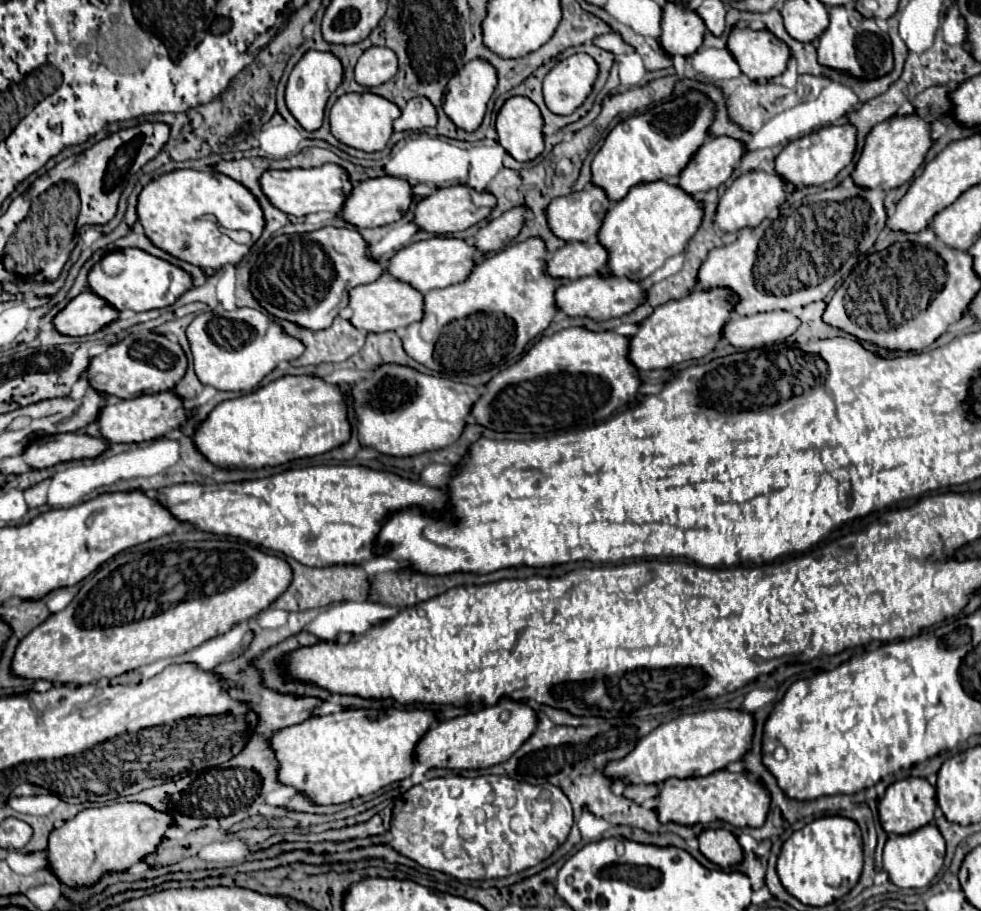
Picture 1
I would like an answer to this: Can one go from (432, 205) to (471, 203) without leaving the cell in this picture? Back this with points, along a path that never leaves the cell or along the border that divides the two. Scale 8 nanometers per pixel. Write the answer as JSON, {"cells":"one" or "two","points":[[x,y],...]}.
{"cells":"one","points":[[452,205]]}

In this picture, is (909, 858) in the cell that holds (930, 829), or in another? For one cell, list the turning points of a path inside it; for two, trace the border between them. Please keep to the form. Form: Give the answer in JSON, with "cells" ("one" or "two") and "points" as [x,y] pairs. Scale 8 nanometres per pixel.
{"cells":"one","points":[[919,842]]}

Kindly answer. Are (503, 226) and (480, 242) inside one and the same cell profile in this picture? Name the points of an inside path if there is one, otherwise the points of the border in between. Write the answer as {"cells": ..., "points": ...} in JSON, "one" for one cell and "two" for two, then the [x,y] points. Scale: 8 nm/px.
{"cells":"one","points":[[492,232]]}

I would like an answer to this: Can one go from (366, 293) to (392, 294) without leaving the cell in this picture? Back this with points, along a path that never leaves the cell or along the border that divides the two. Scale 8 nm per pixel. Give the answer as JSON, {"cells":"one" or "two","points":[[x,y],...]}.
{"cells":"one","points":[[375,288]]}

